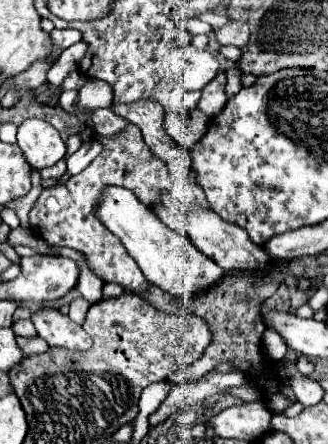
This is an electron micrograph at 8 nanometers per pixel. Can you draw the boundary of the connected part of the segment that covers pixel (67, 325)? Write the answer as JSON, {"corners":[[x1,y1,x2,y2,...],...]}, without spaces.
{"corners":[[56,307,38,309,30,319,38,337,42,337,52,347,66,347,74,351,86,351,92,347,92,339,82,329,82,325,74,323,70,315,62,315]]}

